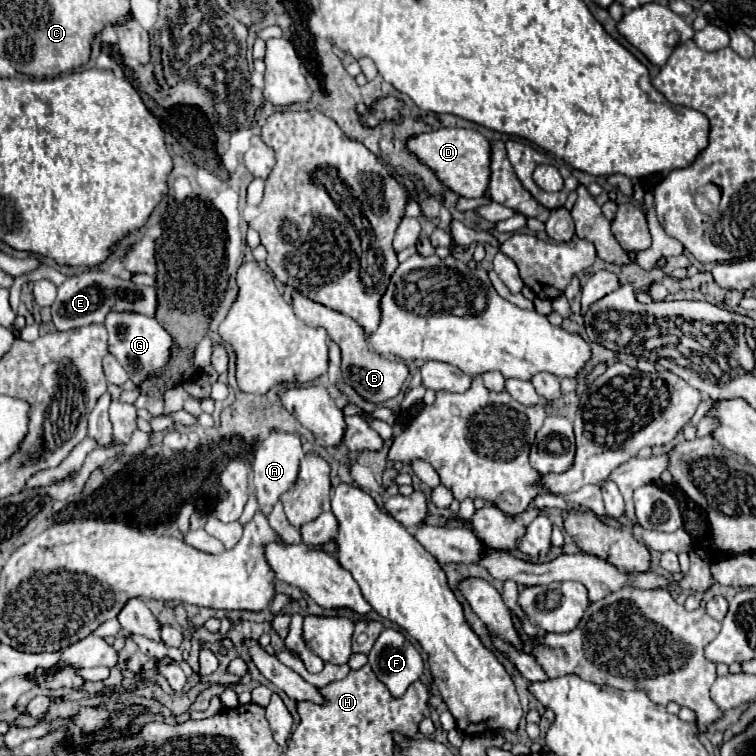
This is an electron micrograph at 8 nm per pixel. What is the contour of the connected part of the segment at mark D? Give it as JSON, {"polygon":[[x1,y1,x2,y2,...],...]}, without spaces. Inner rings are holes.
{"polygon":[[438,128,432,132,414,134,406,140,406,150,424,162,448,190,462,198,480,198,488,188,490,142,476,130]]}

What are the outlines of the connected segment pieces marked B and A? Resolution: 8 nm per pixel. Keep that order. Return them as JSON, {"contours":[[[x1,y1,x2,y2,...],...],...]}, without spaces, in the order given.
{"contours":[[[298,290,292,292,292,308,294,308,296,316,300,320,304,320,306,324,326,328,328,338,332,338,342,350,342,380,346,384,350,384,364,400,384,402,388,398,394,398,400,392,404,380,408,378,406,364,396,362,396,360,386,360,384,356,368,352,368,346,366,346,366,340,364,340,364,330,350,316,344,316,342,312,336,312,336,310,324,306,324,304,316,304,314,300,308,300]],[[274,430,258,446,258,450,254,454,254,464,252,464,252,480,254,480,254,488,256,488,256,498,258,498,260,510,264,514,270,514,270,510,278,502,280,494,286,492,296,482,300,458,302,458,302,442,300,442,298,434,288,434,288,432]]]}

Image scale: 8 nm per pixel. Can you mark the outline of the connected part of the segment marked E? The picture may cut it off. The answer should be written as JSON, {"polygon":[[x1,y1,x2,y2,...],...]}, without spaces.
{"polygon":[[84,270,80,274,68,276,58,288,58,298,52,304,52,322,56,330,66,332,72,328,82,328,94,322,104,322,110,310,134,310,146,316,154,316,156,310,156,290,152,286,136,286,130,280,110,276,104,270]]}

